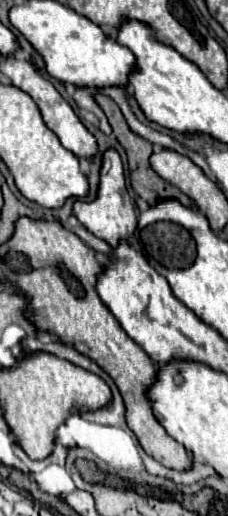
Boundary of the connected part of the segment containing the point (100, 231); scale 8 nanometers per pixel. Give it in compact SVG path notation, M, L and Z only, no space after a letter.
M116 150L104 152L102 158L102 170L100 170L100 188L98 196L94 202L86 200L76 200L74 204L74 216L98 238L108 242L110 246L116 246L120 238L134 242L134 232L136 232L136 222L138 222L138 208L132 204L132 198L128 194L126 186L126 176L124 176L124 164L122 158Z

